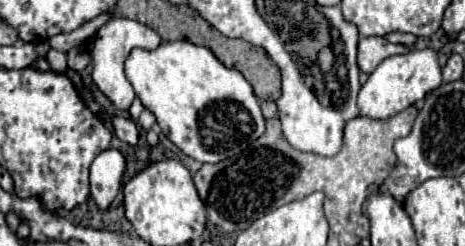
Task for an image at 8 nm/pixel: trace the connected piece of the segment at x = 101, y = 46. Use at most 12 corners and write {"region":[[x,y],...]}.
{"region":[[112,18],[98,30],[92,80],[116,110],[136,98],[124,74],[134,48],[162,42],[152,28]]}

